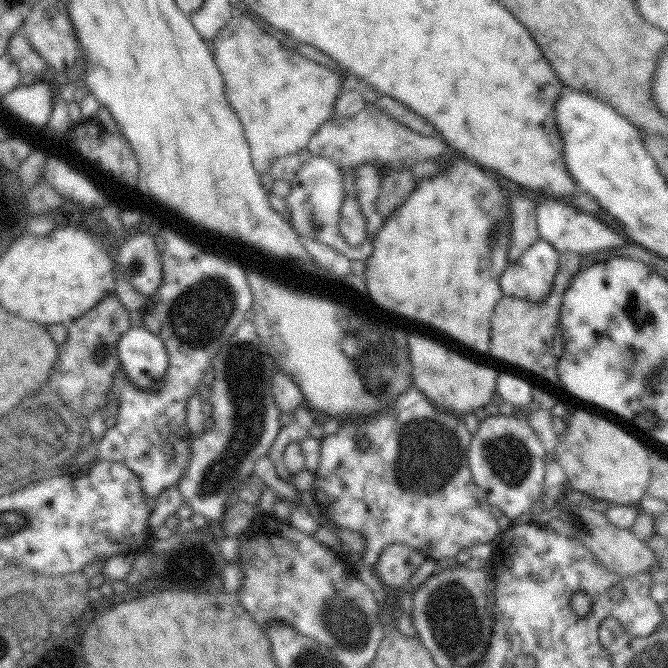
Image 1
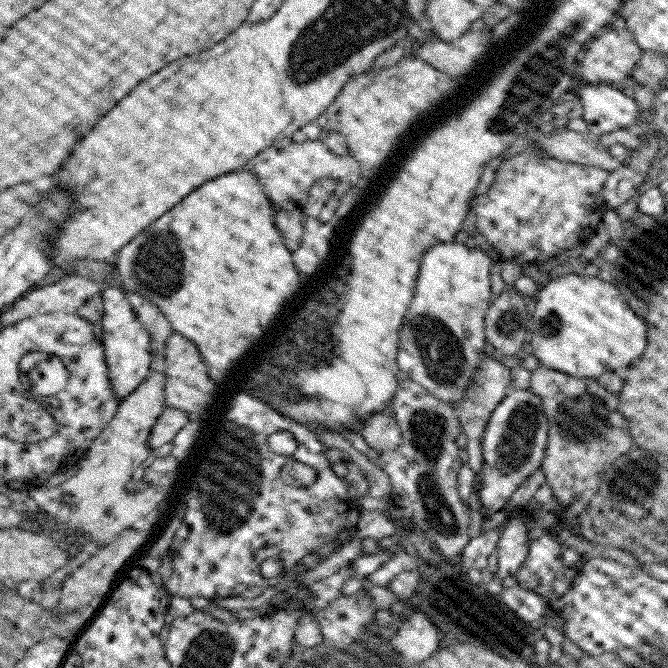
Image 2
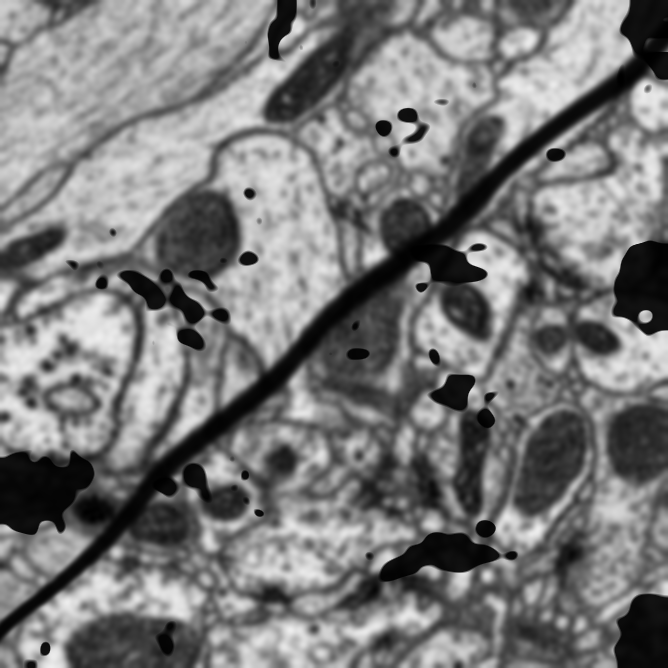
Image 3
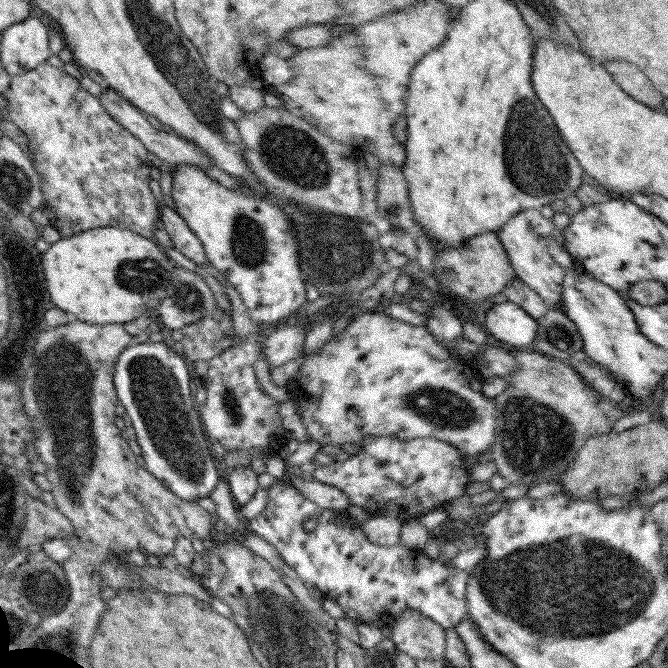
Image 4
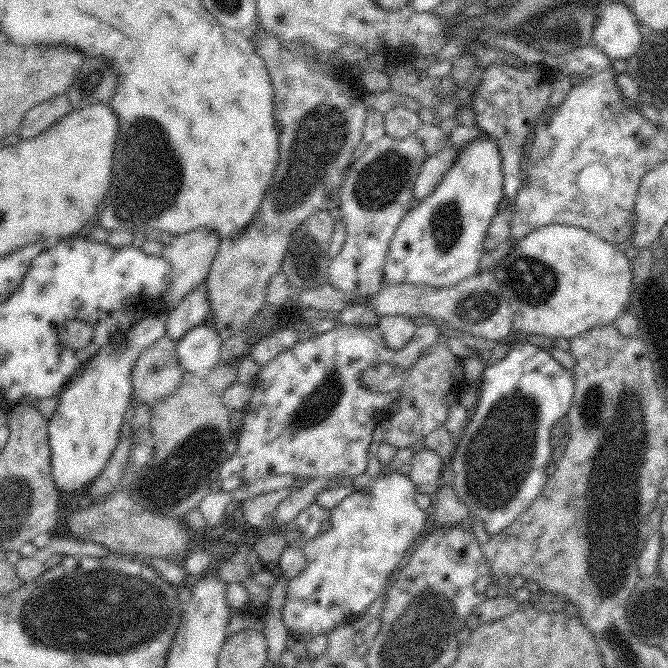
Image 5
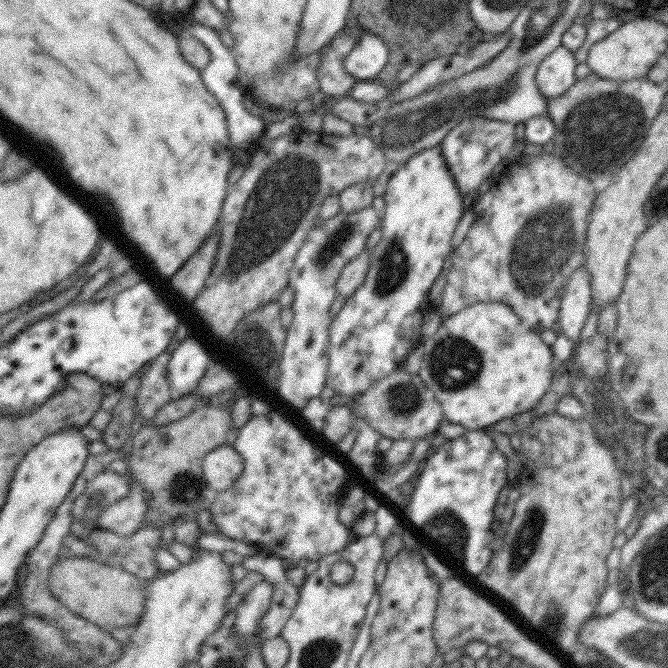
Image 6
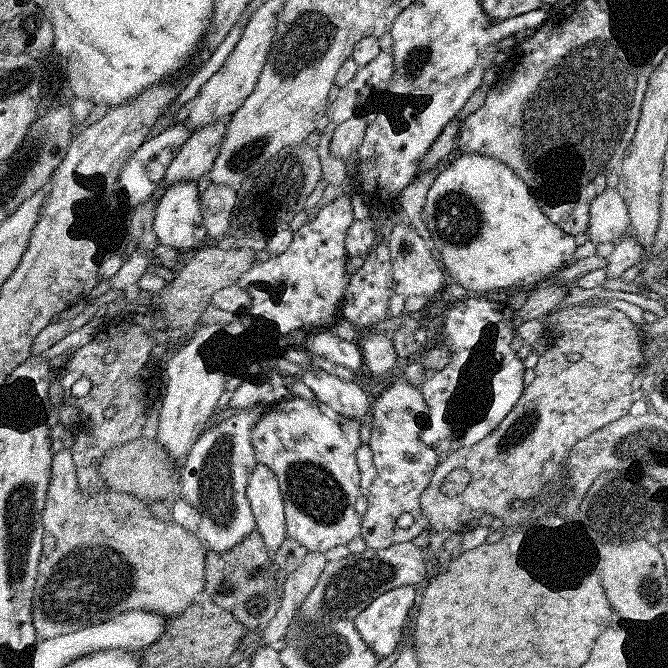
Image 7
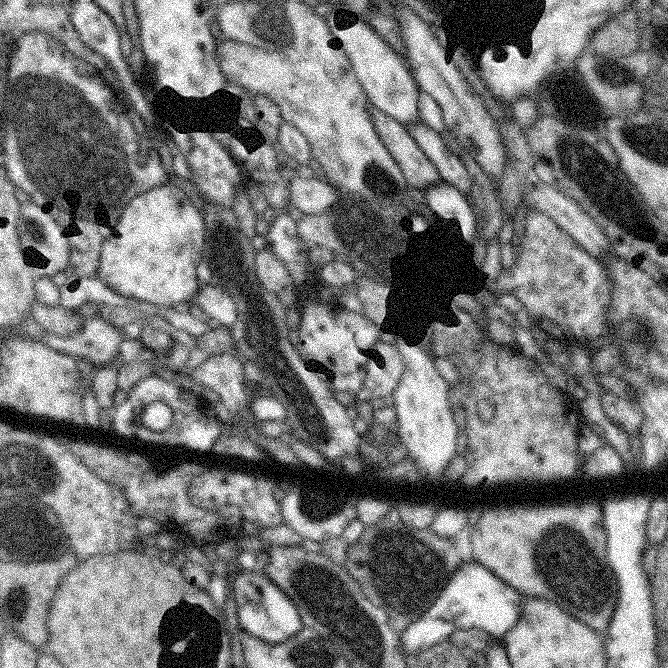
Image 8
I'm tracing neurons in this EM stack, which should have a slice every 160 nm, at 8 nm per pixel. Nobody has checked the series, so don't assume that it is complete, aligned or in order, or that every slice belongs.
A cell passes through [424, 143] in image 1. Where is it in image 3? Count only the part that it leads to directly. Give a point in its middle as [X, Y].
[339, 150]

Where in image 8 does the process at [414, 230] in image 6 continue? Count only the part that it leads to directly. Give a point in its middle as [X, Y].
[175, 18]

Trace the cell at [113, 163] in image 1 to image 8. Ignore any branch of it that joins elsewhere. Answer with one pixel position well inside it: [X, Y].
[68, 142]

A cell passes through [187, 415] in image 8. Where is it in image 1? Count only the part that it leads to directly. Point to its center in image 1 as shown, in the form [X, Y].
[141, 356]

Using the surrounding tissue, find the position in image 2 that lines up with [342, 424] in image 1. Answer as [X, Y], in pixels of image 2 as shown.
[325, 465]

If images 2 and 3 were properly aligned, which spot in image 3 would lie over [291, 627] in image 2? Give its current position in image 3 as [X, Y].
[343, 648]

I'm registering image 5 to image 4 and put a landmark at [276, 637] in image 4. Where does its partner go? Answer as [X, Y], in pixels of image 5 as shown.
[420, 640]

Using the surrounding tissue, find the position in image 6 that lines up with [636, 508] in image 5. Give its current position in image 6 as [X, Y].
[572, 591]

